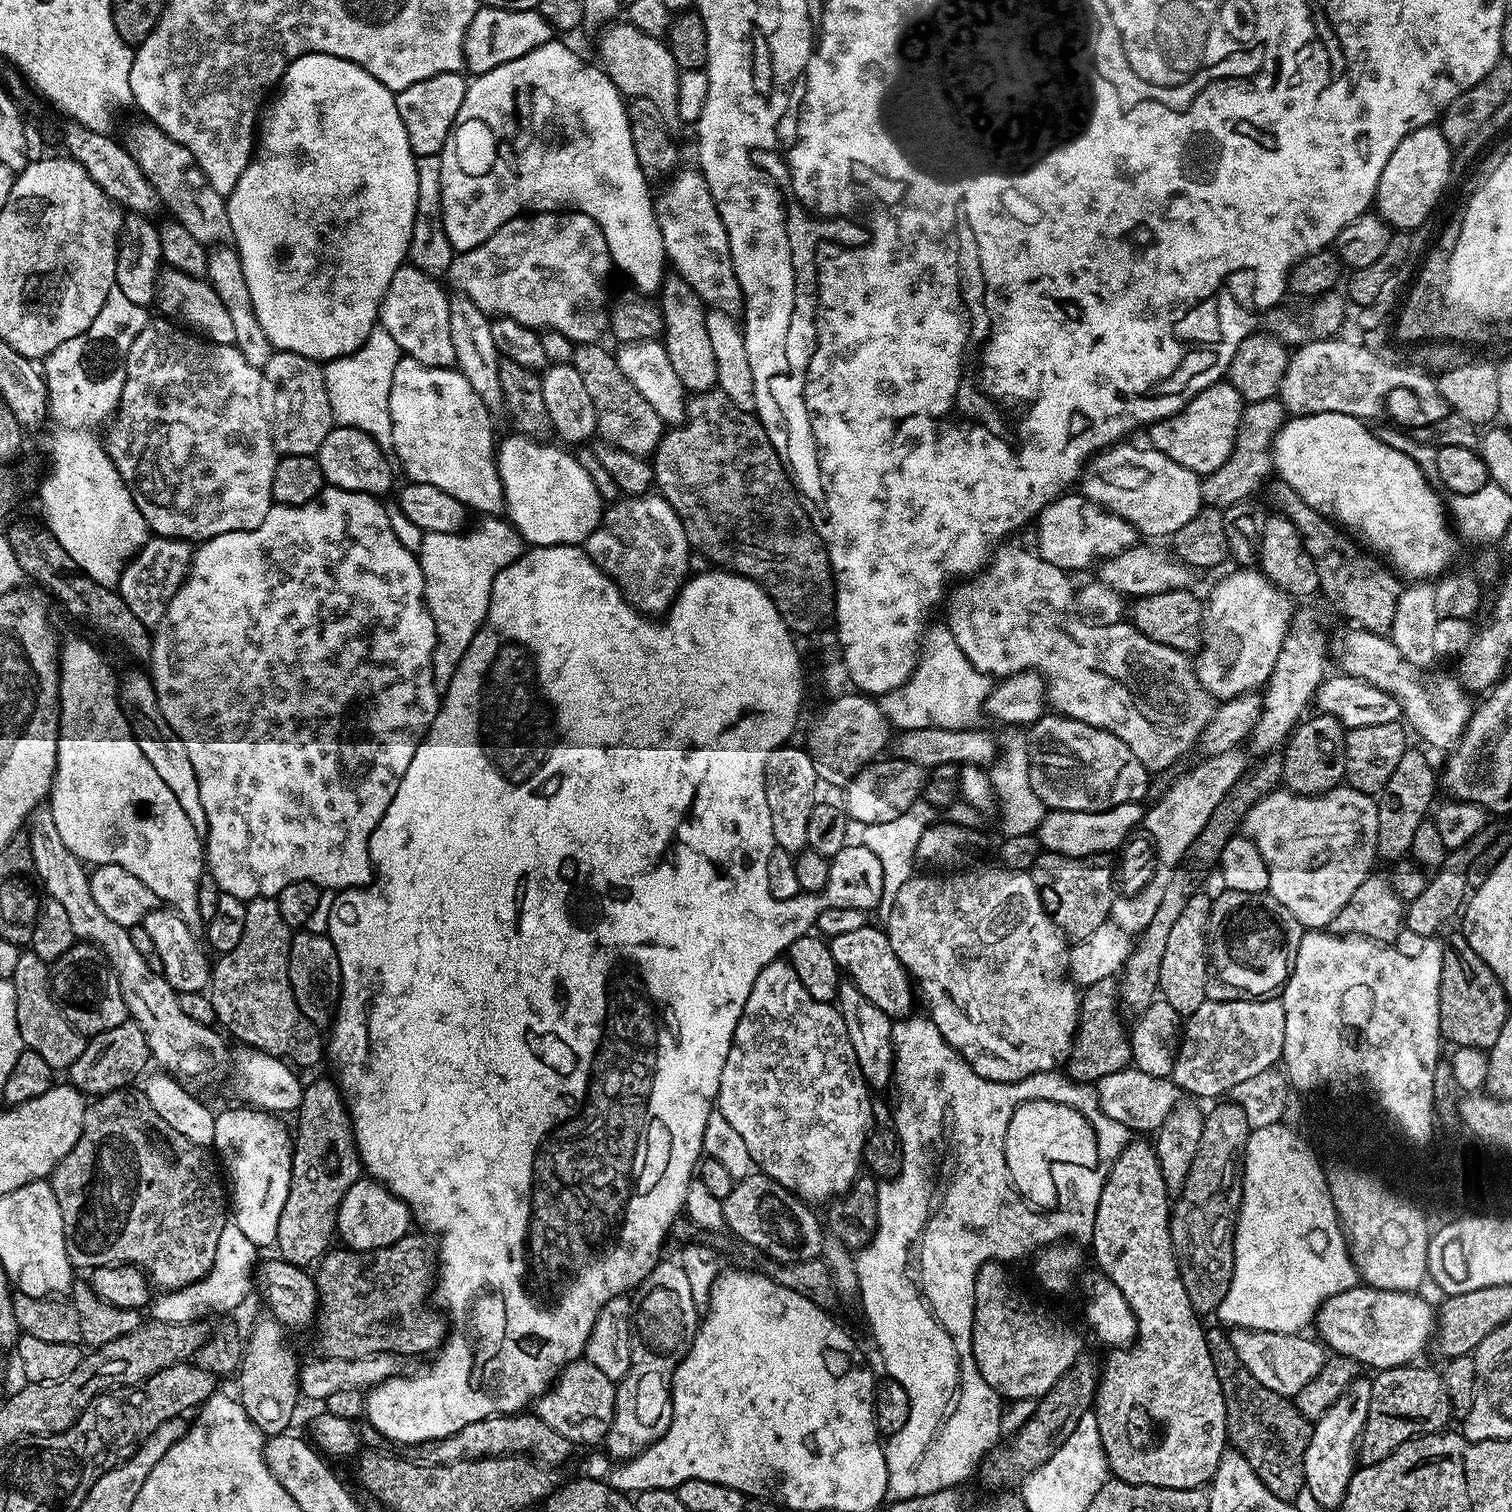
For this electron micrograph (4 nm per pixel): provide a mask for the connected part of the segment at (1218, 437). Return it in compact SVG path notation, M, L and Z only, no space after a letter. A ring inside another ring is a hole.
M1211 384L1181 412L1151 425L1147 429L1147 443L1166 457L1172 458L1174 462L1178 462L1179 466L1196 472L1201 478L1206 477L1218 470L1218 466L1222 466L1226 458L1230 458L1242 422L1245 403L1242 394L1238 394L1232 384Z

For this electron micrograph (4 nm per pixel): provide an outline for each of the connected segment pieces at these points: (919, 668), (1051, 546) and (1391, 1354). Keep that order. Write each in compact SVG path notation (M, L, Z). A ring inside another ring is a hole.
M946 626L929 627L922 640L922 651L917 659L912 677L901 688L879 697L878 703L882 714L889 725L896 730L910 728L967 728L975 725L976 715L981 715L984 703L994 687L993 677L979 672L973 664L958 650L958 642L954 642L954 634Z
M1065 494L1053 500L1040 511L1034 521L1036 544L1034 551L1046 562L1063 568L1069 574L1080 572L1102 560L1118 556L1127 548L1134 548L1138 543L1138 532L1132 525L1100 507L1081 494Z
M1357 1286L1330 1297L1316 1314L1315 1328L1317 1332L1315 1335L1335 1355L1348 1356L1355 1360L1357 1365L1364 1367L1365 1364L1366 1367L1372 1368L1371 1370L1383 1370L1403 1368L1419 1361L1416 1359L1423 1354L1424 1347L1428 1343L1428 1347L1433 1343L1434 1333L1438 1328L1438 1316L1434 1308L1431 1308L1416 1292L1395 1292L1394 1290Z

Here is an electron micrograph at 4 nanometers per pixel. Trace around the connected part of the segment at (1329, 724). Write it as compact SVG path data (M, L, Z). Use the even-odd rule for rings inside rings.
M1323 714L1309 715L1296 725L1296 729L1282 748L1284 757L1283 787L1297 796L1320 796L1331 788L1340 788L1345 779L1346 729L1338 718ZM1341 780L1341 782L1340 782Z

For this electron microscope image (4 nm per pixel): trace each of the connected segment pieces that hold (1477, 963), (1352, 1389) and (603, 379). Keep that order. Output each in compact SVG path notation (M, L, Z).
M1456 934L1446 940L1438 994L1441 1037L1456 1048L1490 1049L1510 1015L1508 1004L1510 997L1504 993L1504 987L1498 982L1494 970L1490 970L1490 966L1486 966L1486 962L1482 962L1474 950L1470 950L1466 938Z
M1371 1379L1353 1380L1338 1402L1334 1402L1334 1406L1330 1406L1330 1410L1326 1410L1326 1414L1312 1424L1310 1446L1306 1446L1304 1451L1304 1487L1327 1510L1339 1509L1352 1473L1358 1467L1358 1445L1366 1426L1366 1414L1370 1410L1371 1389Z
M603 343L579 345L572 359L572 365L582 374L590 402L594 402L596 411L596 430L599 439L605 444L612 444L618 450L626 450L635 456L651 457L660 445L666 425L658 418L654 406L634 390L622 370L616 364L616 357L611 351L603 348Z

